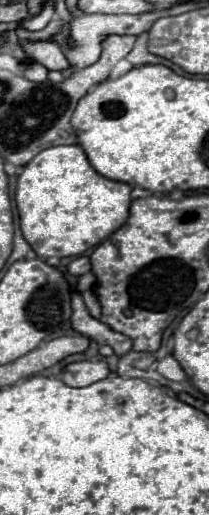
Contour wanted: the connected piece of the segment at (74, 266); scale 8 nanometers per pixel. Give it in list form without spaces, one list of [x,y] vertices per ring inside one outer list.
[[[81,255],[81,257],[75,257],[75,259],[69,263],[67,271],[69,271],[71,275],[77,275],[77,277],[85,275],[87,271],[91,271],[91,263],[89,263],[89,257],[85,257],[85,255]]]

